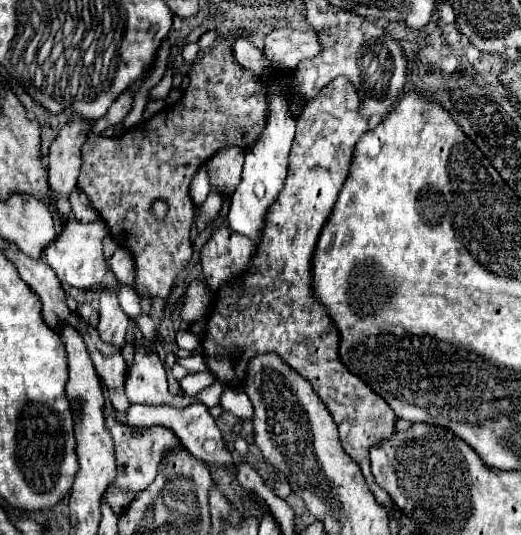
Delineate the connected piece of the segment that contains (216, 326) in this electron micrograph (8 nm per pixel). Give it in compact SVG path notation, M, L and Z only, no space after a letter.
M344 76L330 82L312 102L306 104L296 122L296 138L290 150L286 184L268 210L266 226L258 242L250 268L240 282L224 286L206 324L204 358L208 370L224 384L244 382L248 362L256 354L276 352L300 376L308 378L320 400L328 406L340 430L340 442L350 458L360 466L374 498L390 512L392 500L370 472L368 450L380 440L390 438L396 428L392 408L370 390L366 382L354 376L338 356L340 336L328 316L326 306L314 298L312 290L312 254L338 192L352 166L354 148L368 130L368 120L360 114L360 96Z

